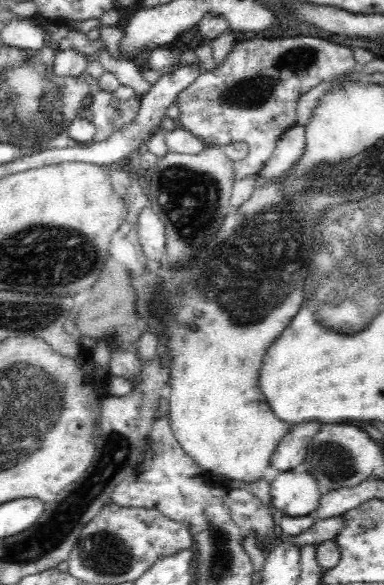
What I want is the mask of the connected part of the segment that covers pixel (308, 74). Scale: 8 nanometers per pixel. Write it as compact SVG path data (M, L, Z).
M318 37L242 39L220 65L199 74L174 97L172 103L179 109L176 122L207 146L247 143L247 156L234 162L235 179L255 175L270 157L279 136L296 123L296 103L301 95L356 66L351 47Z

